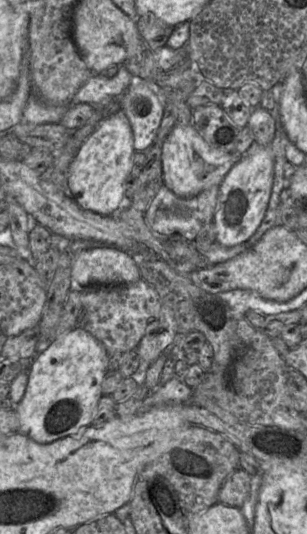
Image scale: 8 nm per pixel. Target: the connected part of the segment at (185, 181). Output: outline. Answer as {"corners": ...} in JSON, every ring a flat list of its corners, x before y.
{"corners":[[175,124,162,147,162,169,165,187,183,198,222,183,231,168,243,155,226,152,209,145,193,124]]}

